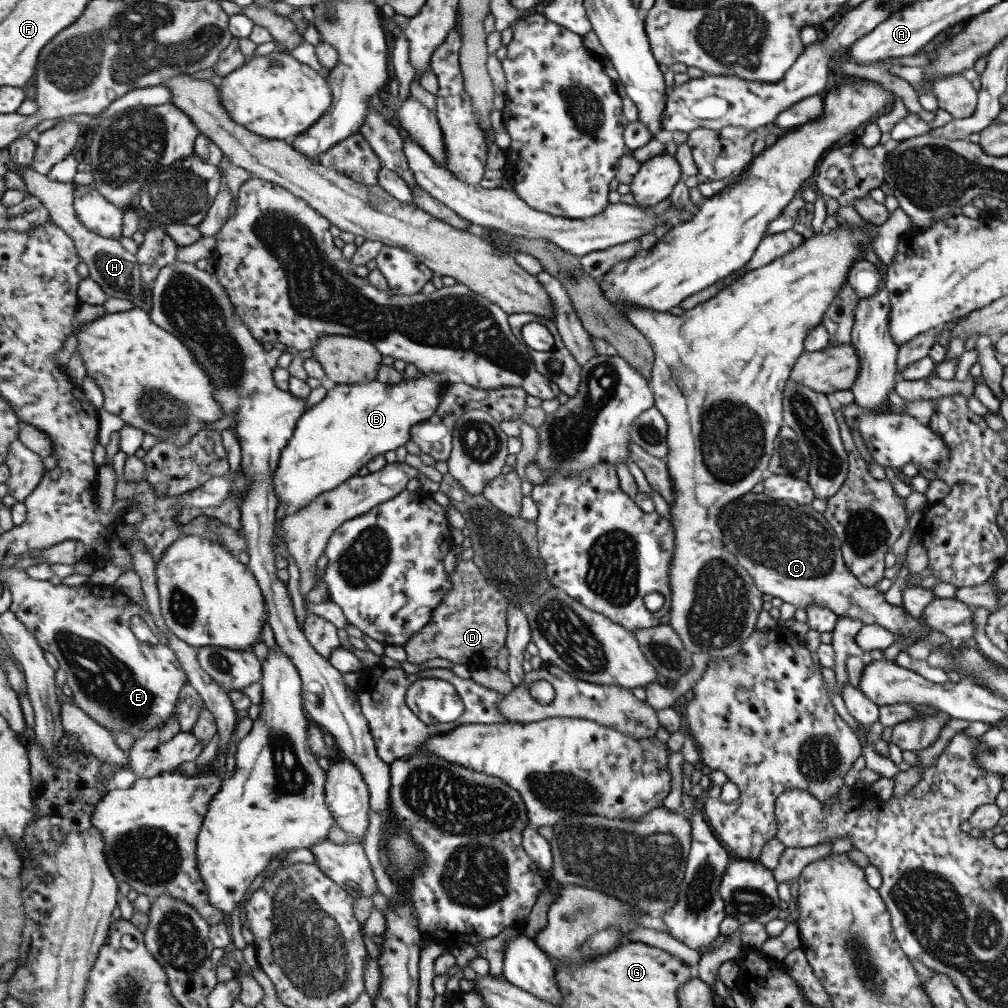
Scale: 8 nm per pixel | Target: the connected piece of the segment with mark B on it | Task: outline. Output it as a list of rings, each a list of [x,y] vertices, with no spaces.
[[[421,371],[416,379],[403,379],[394,385],[377,379],[364,383],[330,384],[326,396],[303,413],[292,440],[281,455],[280,466],[273,475],[279,506],[284,506],[287,513],[303,510],[305,506],[311,506],[321,494],[331,493],[348,482],[349,478],[357,476],[357,472],[368,467],[378,454],[391,450],[401,453],[405,444],[412,440],[412,429],[436,413],[444,395],[444,386],[451,380],[447,374],[427,374]]]

